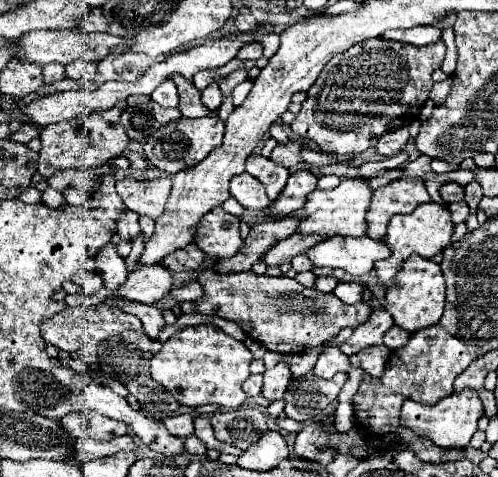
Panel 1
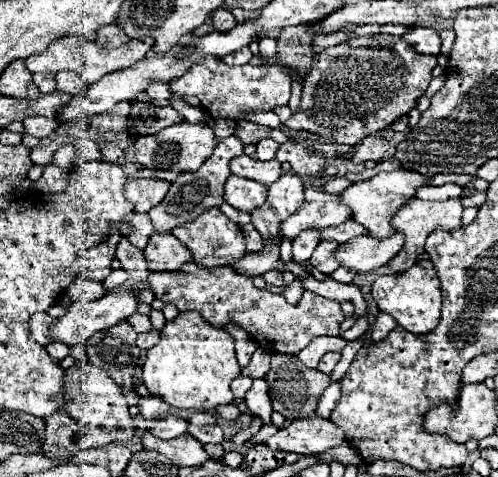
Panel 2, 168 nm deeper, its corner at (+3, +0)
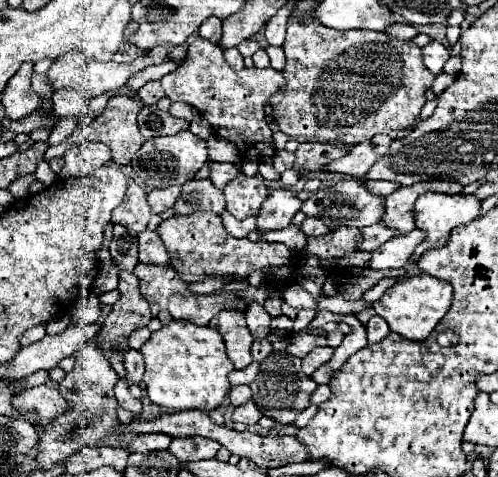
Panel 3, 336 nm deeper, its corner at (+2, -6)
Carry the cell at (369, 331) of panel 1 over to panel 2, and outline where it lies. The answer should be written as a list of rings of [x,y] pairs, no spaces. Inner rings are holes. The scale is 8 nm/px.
[[[317,337],[313,339],[301,353],[299,353],[299,359],[309,365],[309,367],[315,367],[319,363],[319,359],[329,353],[329,351],[341,351],[345,347],[345,339],[341,337]]]

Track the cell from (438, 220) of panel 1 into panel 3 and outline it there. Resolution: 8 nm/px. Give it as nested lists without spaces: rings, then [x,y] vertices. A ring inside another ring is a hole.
[[[422,195],[414,205],[414,223],[416,229],[426,233],[426,239],[414,249],[410,261],[416,263],[426,249],[442,247],[454,227],[478,217],[478,209],[480,201],[474,195]]]

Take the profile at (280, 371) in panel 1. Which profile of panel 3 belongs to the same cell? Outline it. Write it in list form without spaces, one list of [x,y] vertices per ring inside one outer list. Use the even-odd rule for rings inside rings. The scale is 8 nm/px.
[[[252,399],[242,407],[236,407],[232,413],[232,421],[240,421],[244,425],[258,425],[260,419],[262,419],[262,411],[258,411],[258,405]]]

